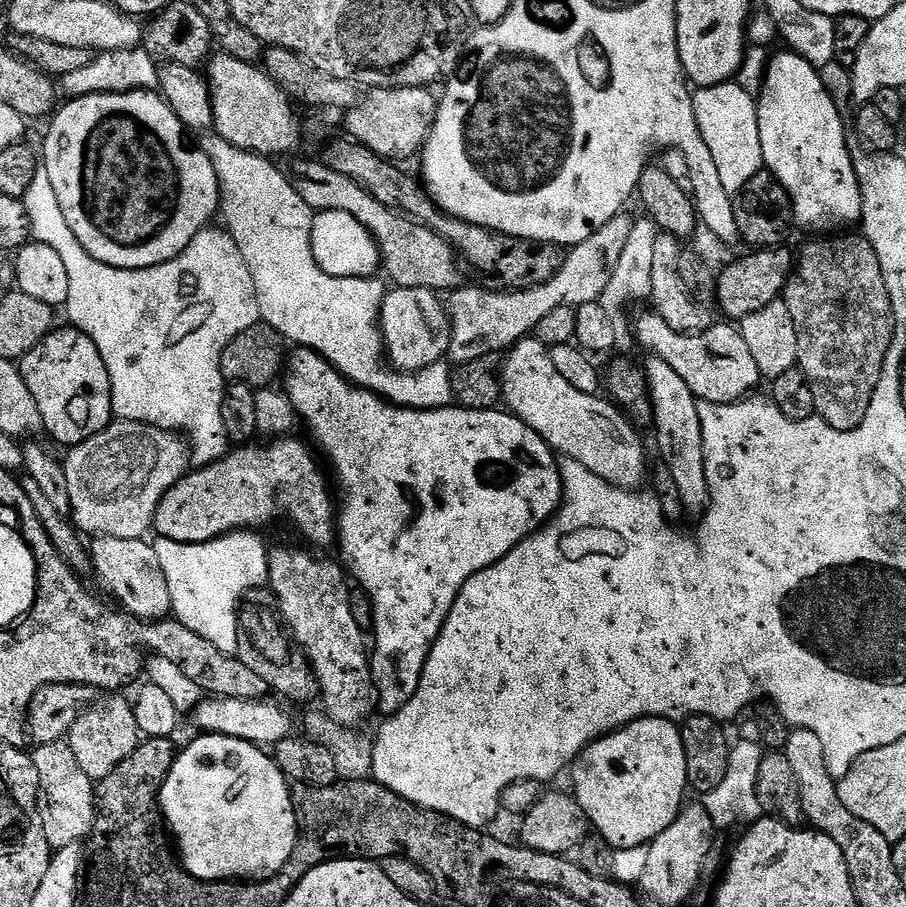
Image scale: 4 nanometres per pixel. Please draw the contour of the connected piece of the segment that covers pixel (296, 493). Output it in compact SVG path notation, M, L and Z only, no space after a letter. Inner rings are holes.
M276 438L265 443L268 444L265 448L236 446L221 460L197 467L197 472L189 471L166 493L158 506L154 525L157 537L179 544L201 544L217 540L227 532L261 530L260 528L274 523L275 520L289 520L309 540L309 545L317 544L324 548L331 540L333 543L338 536L338 508L334 503L334 488L330 483L329 473L320 469L320 464L316 461L317 453L307 443L304 445L296 439Z

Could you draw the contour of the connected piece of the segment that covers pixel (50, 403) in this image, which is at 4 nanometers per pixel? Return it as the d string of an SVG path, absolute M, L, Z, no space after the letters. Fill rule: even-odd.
M71 326L57 327L30 354L26 354L18 364L26 386L30 386L30 394L34 394L34 402L38 402L38 410L42 414L43 431L49 432L60 444L75 446L97 436L103 428L113 423L112 415L112 383L106 370L106 362L102 362L102 354L98 354L98 346L86 334Z

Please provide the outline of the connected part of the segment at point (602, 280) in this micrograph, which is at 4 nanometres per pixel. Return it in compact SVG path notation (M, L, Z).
M628 214L610 218L610 222L606 222L602 230L594 230L586 242L571 245L562 267L554 274L554 278L544 284L515 290L465 286L447 293L448 319L452 322L448 356L456 359L457 365L474 362L483 356L496 356L513 348L519 340L531 337L538 322L542 322L546 314L558 310L558 306L577 309L584 304L597 303L610 282L614 266L618 266L618 258L630 238L633 223L633 217L628 217Z

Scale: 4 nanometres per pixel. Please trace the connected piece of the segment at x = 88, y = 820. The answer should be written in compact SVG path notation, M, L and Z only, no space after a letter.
M64 741L41 744L31 753L34 770L38 770L44 833L49 848L59 850L80 844L91 837L96 826L96 790L94 782L78 766L74 750Z

